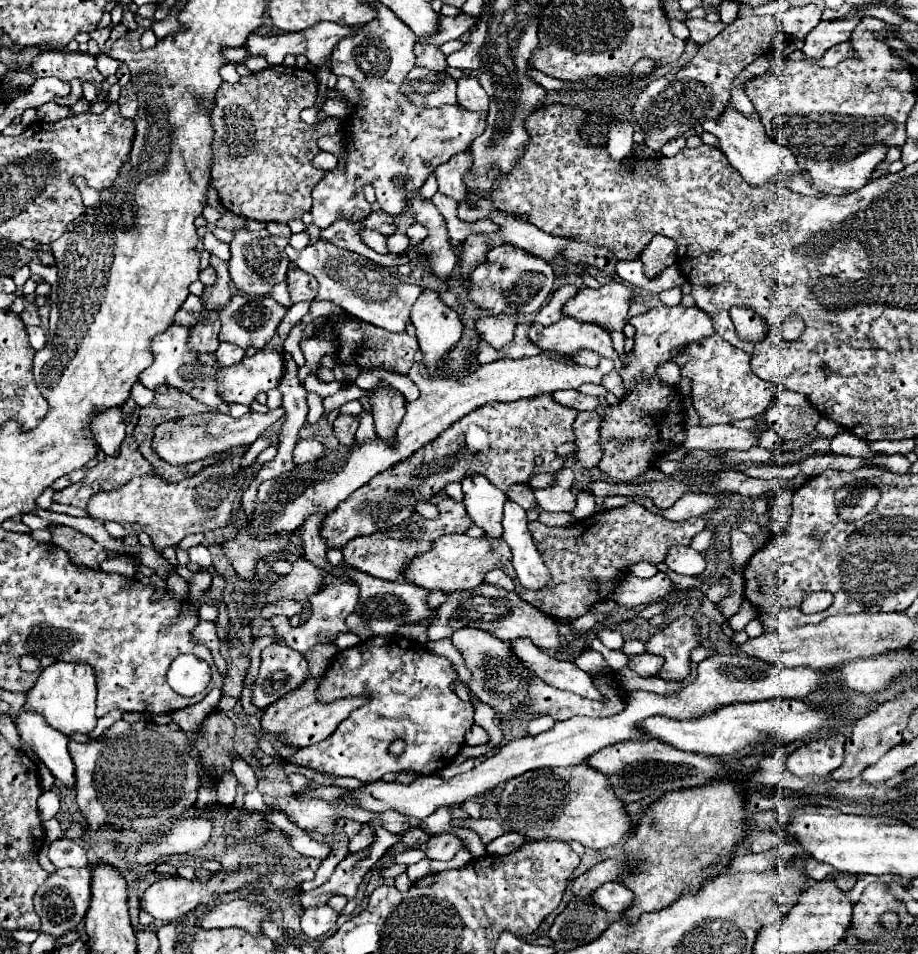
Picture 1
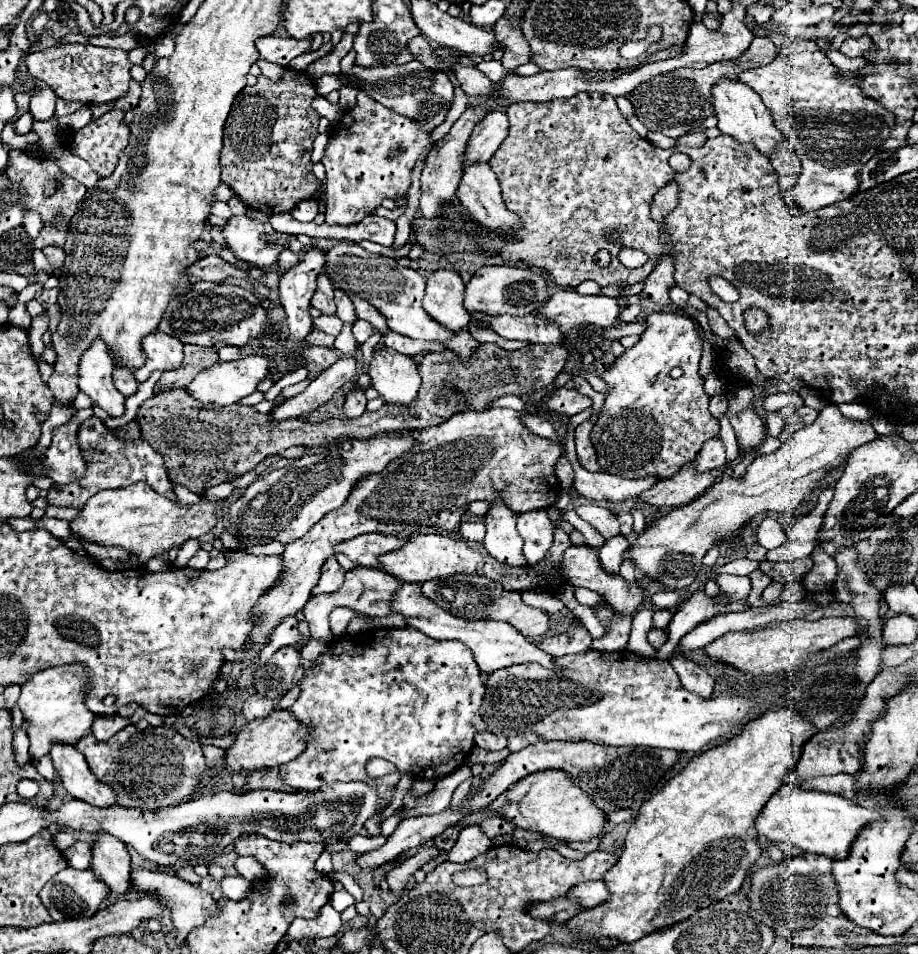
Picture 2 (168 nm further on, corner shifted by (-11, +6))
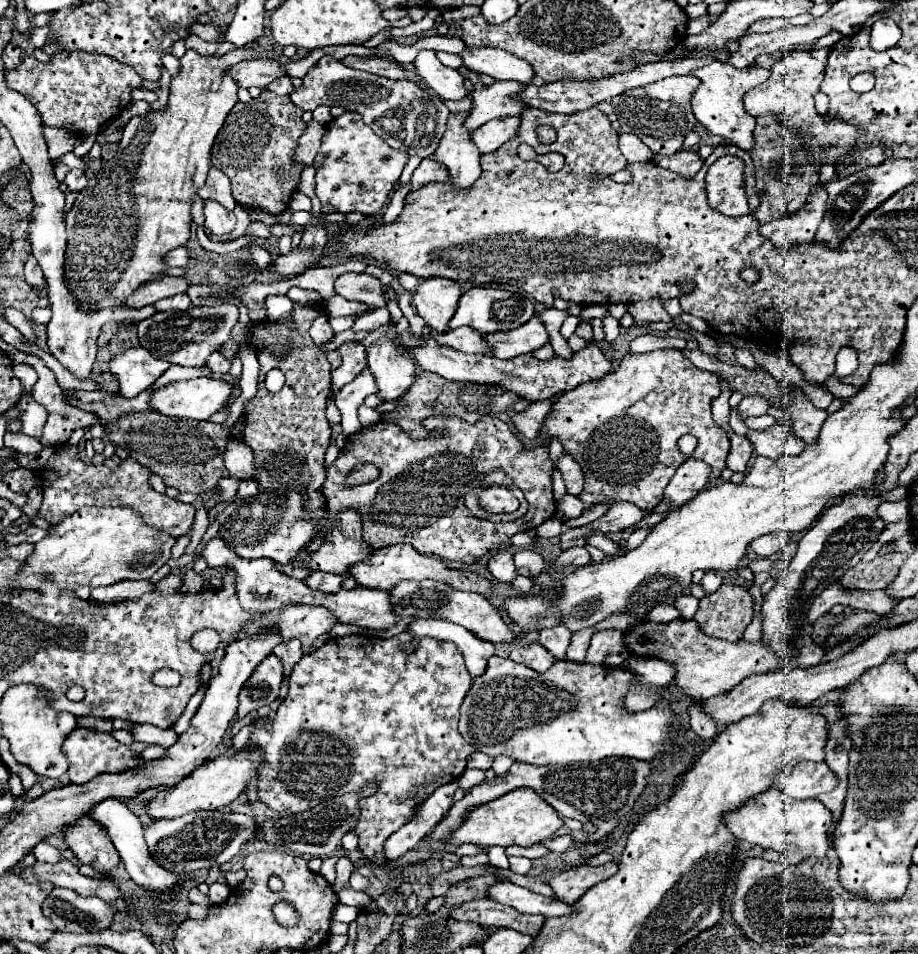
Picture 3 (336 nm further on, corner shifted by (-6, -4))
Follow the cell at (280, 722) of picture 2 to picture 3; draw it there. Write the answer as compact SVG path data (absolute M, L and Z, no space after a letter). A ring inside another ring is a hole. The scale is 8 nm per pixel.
M246 748L244 752L236 754L236 756L220 756L216 760L204 762L202 766L198 766L198 770L194 770L194 774L190 774L190 778L184 778L178 786L168 788L158 792L156 798L152 798L146 806L146 814L152 820L172 820L176 816L188 814L190 810L216 810L222 806L228 806L232 800L238 798L238 794L244 790L246 782L250 778L254 778L254 766L258 766L258 762L262 762L262 754L258 754L258 750L250 750Z

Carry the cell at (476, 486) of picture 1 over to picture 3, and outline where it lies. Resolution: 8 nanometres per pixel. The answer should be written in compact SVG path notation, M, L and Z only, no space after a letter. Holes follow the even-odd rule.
M500 550L496 556L490 558L488 570L492 572L492 578L498 582L512 582L516 578L516 566L512 560L512 550Z

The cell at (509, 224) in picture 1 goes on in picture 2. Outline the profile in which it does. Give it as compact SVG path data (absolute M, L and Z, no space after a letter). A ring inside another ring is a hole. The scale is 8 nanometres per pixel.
M473 164L465 170L457 188L457 198L469 208L471 218L483 228L499 234L517 232L521 228L519 216L505 208L499 182L489 164Z

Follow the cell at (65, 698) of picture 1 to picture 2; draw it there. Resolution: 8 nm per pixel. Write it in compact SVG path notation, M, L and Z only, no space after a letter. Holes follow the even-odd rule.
M63 664L47 668L43 672L37 672L31 680L27 680L27 684L21 686L21 696L17 704L23 710L23 716L31 722L27 734L31 740L29 752L33 758L45 756L53 742L75 744L79 738L93 732L91 726L95 714L85 706L87 688L89 688L89 676L83 664Z

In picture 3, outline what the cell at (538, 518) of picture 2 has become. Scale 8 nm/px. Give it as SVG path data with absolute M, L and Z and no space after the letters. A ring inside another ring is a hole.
M554 626L554 628L544 628L538 636L538 642L550 650L550 654L556 660L564 660L566 658L566 648L570 644L570 632L564 630L564 626Z

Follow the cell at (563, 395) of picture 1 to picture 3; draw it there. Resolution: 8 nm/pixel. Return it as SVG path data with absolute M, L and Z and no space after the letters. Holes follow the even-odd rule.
M534 402L530 404L524 412L518 412L512 416L514 428L524 434L526 438L536 438L538 436L538 426L542 426L542 418L550 412L552 402Z

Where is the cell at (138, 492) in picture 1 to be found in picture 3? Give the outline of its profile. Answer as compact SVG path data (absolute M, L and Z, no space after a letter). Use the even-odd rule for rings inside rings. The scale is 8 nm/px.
M86 506L48 530L48 536L34 546L24 568L10 586L14 590L44 592L44 578L52 578L58 592L74 594L80 586L96 588L120 580L142 580L150 578L170 560L172 546L174 538L158 534L152 526L142 526L142 518L130 508Z

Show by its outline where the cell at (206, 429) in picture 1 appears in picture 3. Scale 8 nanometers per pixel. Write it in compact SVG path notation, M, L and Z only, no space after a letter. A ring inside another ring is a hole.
M346 342L338 346L338 354L342 356L342 366L332 372L332 390L340 390L368 366L366 348L360 342Z

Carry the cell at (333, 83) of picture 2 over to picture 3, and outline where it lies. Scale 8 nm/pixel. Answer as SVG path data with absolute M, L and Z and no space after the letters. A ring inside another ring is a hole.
M322 56L308 70L302 78L302 88L296 90L290 100L304 112L312 112L318 106L342 106L358 112L380 138L386 138L390 148L420 158L428 158L436 150L450 114L440 98L434 98L434 94L410 80L388 80L370 72L352 70L332 56Z

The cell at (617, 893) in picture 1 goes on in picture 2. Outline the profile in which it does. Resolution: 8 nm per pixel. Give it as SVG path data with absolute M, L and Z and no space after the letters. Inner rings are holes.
M595 880L595 882L583 882L575 888L571 888L571 892L567 896L579 900L585 908L595 908L595 906L607 902L611 898L611 892L603 880Z

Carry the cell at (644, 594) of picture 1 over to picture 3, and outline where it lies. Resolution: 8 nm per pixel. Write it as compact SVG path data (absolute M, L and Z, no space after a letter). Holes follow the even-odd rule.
M604 630L592 636L586 662L588 664L602 664L608 654L622 654L622 632L620 630Z

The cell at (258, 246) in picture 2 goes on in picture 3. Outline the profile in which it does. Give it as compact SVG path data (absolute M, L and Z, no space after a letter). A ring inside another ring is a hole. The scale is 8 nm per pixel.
M204 200L204 216L206 216L204 226L208 226L216 236L222 236L222 234L230 232L236 226L234 212L226 210L216 200Z

